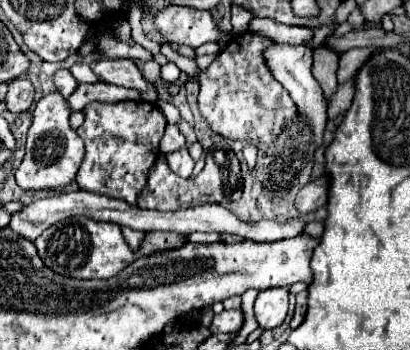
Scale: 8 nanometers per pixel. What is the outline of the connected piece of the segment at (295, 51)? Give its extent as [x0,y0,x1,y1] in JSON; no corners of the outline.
[263,43,327,145]

